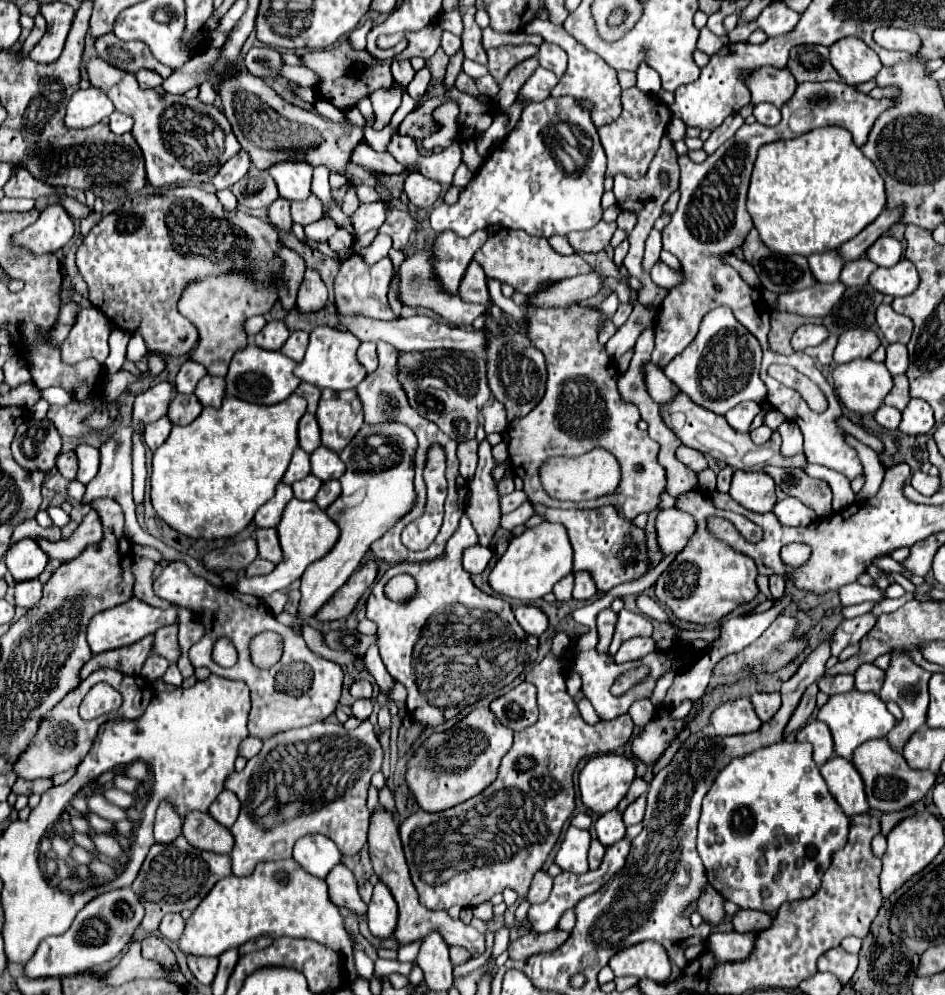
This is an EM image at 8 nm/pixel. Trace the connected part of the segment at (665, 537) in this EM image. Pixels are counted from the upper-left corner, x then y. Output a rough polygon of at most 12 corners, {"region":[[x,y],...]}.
{"region":[[676,508],[656,516],[664,556],[680,552],[694,534],[694,518]]}

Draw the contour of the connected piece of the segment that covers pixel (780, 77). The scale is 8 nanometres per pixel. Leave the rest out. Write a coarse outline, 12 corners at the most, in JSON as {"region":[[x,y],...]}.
{"region":[[764,66],[746,82],[751,103],[782,106],[798,82],[788,68]]}

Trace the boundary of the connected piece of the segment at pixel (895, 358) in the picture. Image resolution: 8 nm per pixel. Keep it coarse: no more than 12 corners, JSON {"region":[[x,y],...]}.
{"region":[[904,344],[886,348],[884,364],[892,376],[908,370],[908,350]]}

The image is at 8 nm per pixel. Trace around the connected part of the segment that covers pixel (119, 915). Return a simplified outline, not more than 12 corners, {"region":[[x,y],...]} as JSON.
{"region":[[130,888],[90,900],[48,936],[26,978],[64,978],[110,962],[140,926]]}

